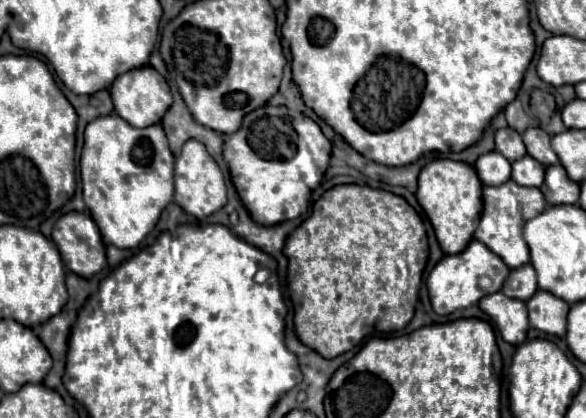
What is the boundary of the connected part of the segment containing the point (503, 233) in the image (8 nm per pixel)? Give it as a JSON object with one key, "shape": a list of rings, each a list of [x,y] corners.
{"shape":[[[513,179],[501,185],[485,185],[483,187],[483,215],[479,227],[475,231],[475,239],[485,243],[493,253],[497,253],[511,269],[521,267],[521,263],[529,263],[529,249],[523,237],[523,223],[529,215],[537,215],[537,211],[545,209],[545,197],[535,187],[517,185]]]}

